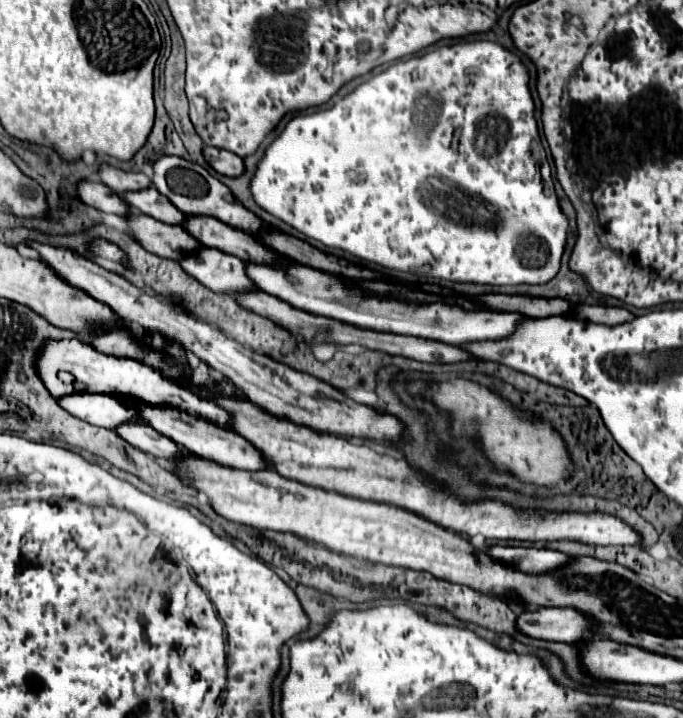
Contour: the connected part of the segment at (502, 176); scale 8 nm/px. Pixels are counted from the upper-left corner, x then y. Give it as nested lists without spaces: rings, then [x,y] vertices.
[[[489,39],[461,41],[455,45],[435,47],[425,55],[415,55],[411,59],[399,59],[385,71],[373,75],[365,83],[357,85],[355,91],[337,101],[331,109],[321,109],[317,113],[307,113],[293,117],[281,135],[265,149],[263,157],[257,161],[255,175],[249,183],[253,201],[295,227],[303,235],[323,243],[331,249],[341,249],[353,257],[377,263],[387,269],[413,273],[417,277],[435,277],[455,283],[481,283],[481,285],[545,285],[561,269],[561,257],[567,245],[569,221],[559,207],[557,193],[553,189],[551,167],[539,137],[535,121],[535,103],[529,89],[529,69],[521,63],[517,55],[507,51],[501,43]]]

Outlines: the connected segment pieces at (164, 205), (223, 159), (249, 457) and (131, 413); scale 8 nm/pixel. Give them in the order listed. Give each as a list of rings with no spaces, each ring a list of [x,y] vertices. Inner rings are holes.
[[[147,187],[143,191],[127,191],[123,193],[123,199],[129,207],[139,209],[143,215],[163,223],[179,225],[181,219],[185,219],[185,215],[177,211],[177,207],[173,207],[173,203],[169,203],[169,199],[165,199],[155,187]]]
[[[203,147],[203,157],[205,161],[221,175],[229,175],[229,177],[237,177],[243,173],[243,159],[237,157],[235,153],[231,155],[225,149],[217,149],[217,147]]]
[[[141,407],[141,411],[145,411],[145,417],[149,419],[149,425],[153,429],[161,431],[161,435],[167,435],[177,445],[185,447],[185,451],[189,451],[191,455],[233,469],[245,469],[245,471],[269,469],[261,451],[235,431],[221,431],[221,427],[209,427],[209,423],[201,423],[201,419],[189,419],[189,415],[177,415],[177,411],[157,411],[157,407]]]
[[[69,395],[61,399],[61,407],[67,407],[71,415],[79,419],[115,431],[123,423],[141,423],[147,425],[139,409],[127,407],[111,395]]]

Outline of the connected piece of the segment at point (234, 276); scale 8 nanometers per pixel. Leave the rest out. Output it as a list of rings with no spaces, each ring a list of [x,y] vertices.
[[[199,247],[187,253],[181,257],[179,265],[185,273],[215,293],[231,295],[239,289],[255,289],[249,279],[245,279],[245,265],[239,257],[211,247]]]

